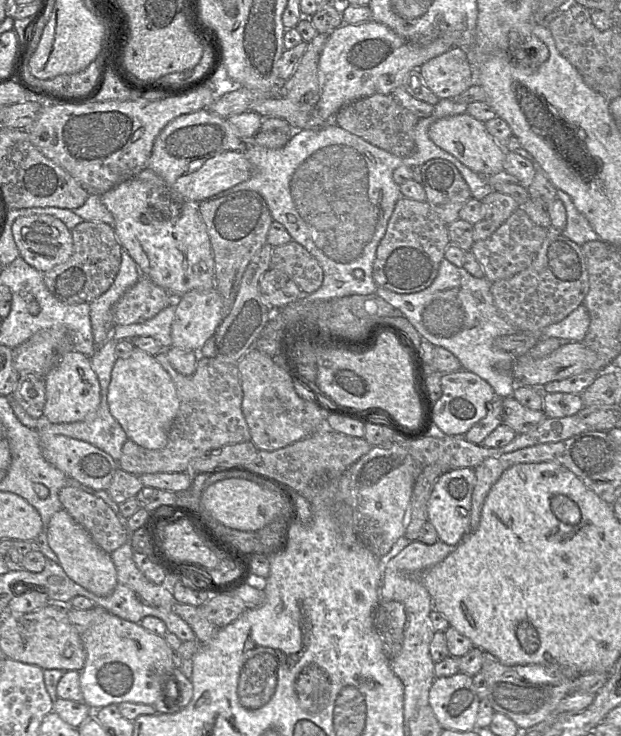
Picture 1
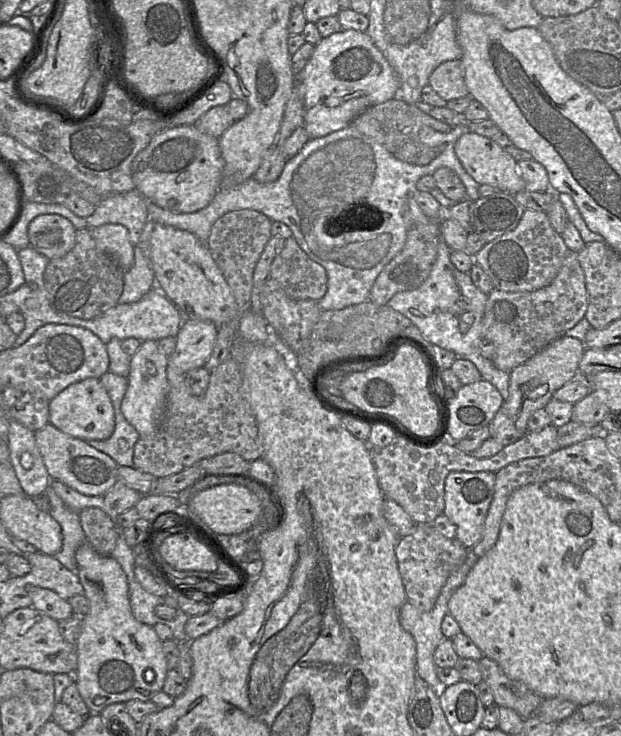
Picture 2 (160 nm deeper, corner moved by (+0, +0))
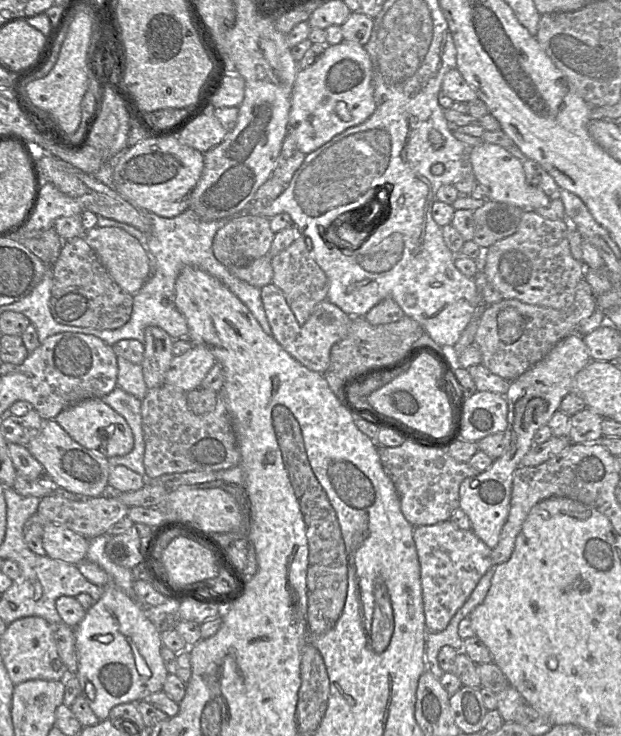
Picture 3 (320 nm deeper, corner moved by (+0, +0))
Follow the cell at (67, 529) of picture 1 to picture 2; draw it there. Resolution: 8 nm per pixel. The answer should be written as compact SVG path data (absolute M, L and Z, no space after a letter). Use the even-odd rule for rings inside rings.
M85 542L76 550L75 559L77 575L89 601L89 611L81 617L76 643L77 666L73 675L79 694L91 713L101 713L112 703L125 703L131 699L151 700L162 690L168 671L163 641L153 626L134 617L126 574L114 558L98 553ZM147 669L154 673L153 682L145 680ZM97 696L104 697L105 702L96 705L94 698Z

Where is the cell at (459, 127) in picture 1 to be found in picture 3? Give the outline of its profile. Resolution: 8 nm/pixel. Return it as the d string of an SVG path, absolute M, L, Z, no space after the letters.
M482 142L469 147L468 160L477 183L486 191L488 200L508 203L522 210L537 210L549 204L551 198L559 198L559 194L547 196L542 190L528 183L523 169L523 160L513 156L503 147Z

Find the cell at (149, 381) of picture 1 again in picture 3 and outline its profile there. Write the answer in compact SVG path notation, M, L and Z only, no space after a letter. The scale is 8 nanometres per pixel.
M148 326L144 330L144 355L141 362L143 378L148 390L160 386L165 379L174 355L174 339L157 326Z

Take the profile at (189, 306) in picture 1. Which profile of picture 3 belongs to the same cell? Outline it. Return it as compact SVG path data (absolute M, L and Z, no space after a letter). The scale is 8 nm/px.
M194 344L184 354L172 358L163 383L189 392L201 386L215 362L215 357L208 347Z

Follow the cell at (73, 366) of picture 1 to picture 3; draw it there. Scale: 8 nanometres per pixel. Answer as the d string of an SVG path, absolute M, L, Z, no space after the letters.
M89 398L62 410L54 420L69 434L69 436L83 447L100 452L106 458L124 456L131 452L134 446L133 433L126 420L108 406L100 398Z

